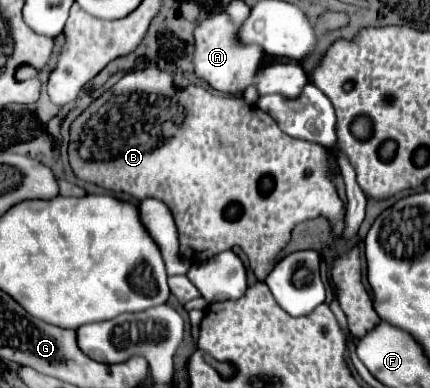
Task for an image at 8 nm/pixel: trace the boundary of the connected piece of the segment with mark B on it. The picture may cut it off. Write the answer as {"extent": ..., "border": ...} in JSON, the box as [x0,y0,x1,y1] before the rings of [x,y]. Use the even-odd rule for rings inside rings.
{"extent":[68,69,346,281],"border":[[[144,69],[144,71],[132,71],[128,75],[124,75],[110,91],[106,91],[102,97],[98,97],[74,123],[70,129],[70,147],[68,147],[68,155],[70,155],[70,167],[76,173],[78,179],[82,181],[90,181],[96,183],[104,189],[110,191],[120,191],[120,193],[130,193],[136,199],[146,199],[146,197],[154,197],[164,201],[172,215],[174,221],[178,225],[178,233],[180,233],[180,255],[190,259],[192,263],[202,263],[212,259],[214,255],[238,245],[244,249],[244,253],[250,259],[250,269],[254,271],[258,281],[264,281],[268,277],[268,273],[276,267],[278,263],[278,253],[290,243],[292,237],[292,229],[294,225],[306,221],[306,219],[314,219],[314,217],[326,217],[330,221],[332,227],[332,235],[334,237],[342,237],[344,229],[346,229],[346,205],[340,201],[338,193],[336,193],[336,185],[332,183],[332,169],[328,165],[328,151],[320,145],[314,143],[306,143],[306,141],[298,141],[290,135],[286,135],[276,121],[264,113],[262,109],[248,105],[242,97],[222,97],[222,95],[212,95],[210,91],[206,91],[204,87],[198,85],[188,85],[188,87],[176,87],[174,79],[170,73],[158,71],[158,69]],[[230,205],[238,205],[238,217],[228,217],[226,211]]]}

